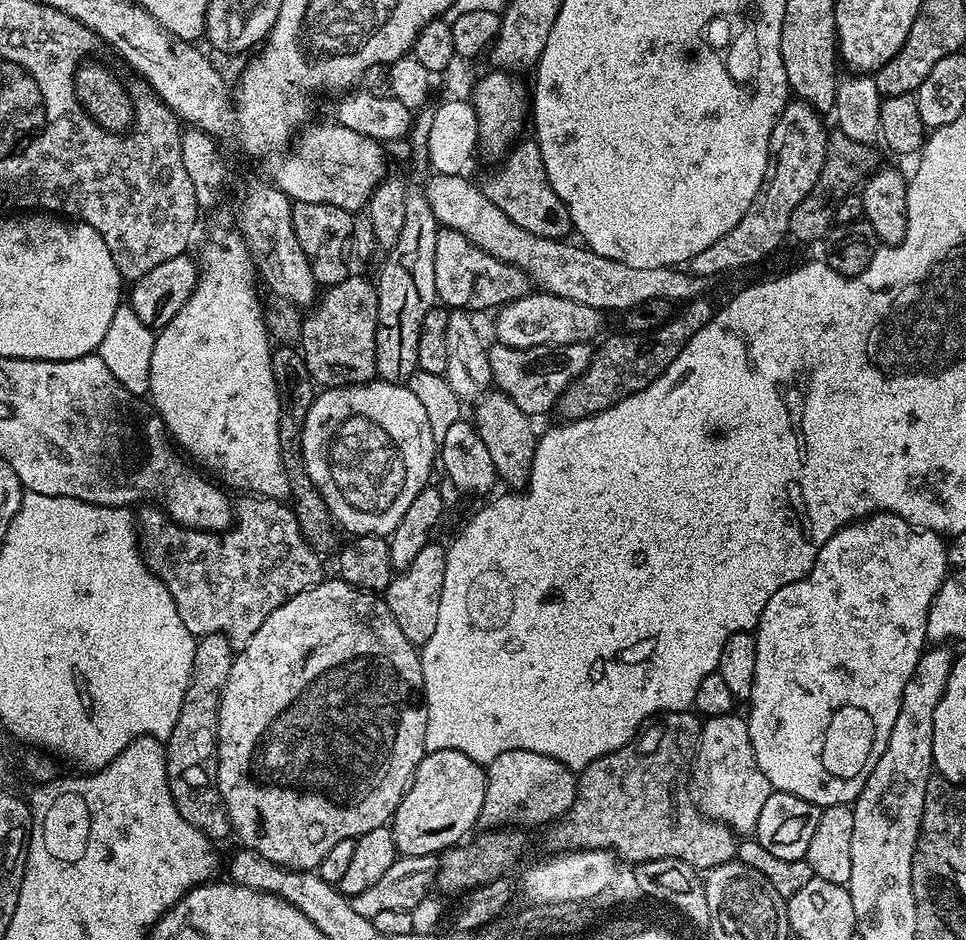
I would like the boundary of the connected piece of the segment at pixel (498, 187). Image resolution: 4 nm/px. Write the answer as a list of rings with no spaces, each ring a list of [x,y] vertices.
[[[524,138],[512,145],[510,151],[503,157],[501,166],[497,172],[489,174],[482,180],[482,187],[486,198],[510,218],[510,222],[515,222],[517,226],[522,226],[522,230],[530,230],[530,234],[538,234],[538,238],[550,238],[551,240],[564,240],[567,232],[573,231],[572,219],[568,204],[554,194],[554,186],[550,186],[550,178],[546,178],[546,166],[542,162],[542,150],[537,146],[535,139]]]

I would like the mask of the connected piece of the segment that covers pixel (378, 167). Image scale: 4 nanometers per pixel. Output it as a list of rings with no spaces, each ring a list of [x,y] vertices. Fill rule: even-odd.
[[[335,122],[314,124],[299,137],[296,153],[281,162],[274,179],[275,187],[293,202],[322,202],[353,214],[359,213],[359,208],[367,205],[372,192],[389,171],[384,161],[385,145]]]

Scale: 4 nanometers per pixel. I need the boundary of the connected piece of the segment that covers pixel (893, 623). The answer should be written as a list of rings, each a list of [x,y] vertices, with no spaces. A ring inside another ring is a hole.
[[[873,512],[871,516],[857,520],[855,524],[838,529],[830,538],[830,542],[822,546],[814,567],[801,580],[782,586],[782,590],[778,590],[778,594],[774,594],[774,598],[766,602],[766,610],[762,610],[754,629],[758,658],[754,662],[754,686],[746,704],[746,719],[754,758],[775,791],[794,794],[806,802],[826,809],[835,804],[851,805],[862,786],[866,786],[870,770],[878,766],[878,758],[882,758],[882,750],[886,750],[890,742],[890,730],[894,730],[894,718],[898,718],[898,710],[902,706],[902,690],[906,690],[906,682],[910,682],[910,674],[914,674],[918,658],[926,651],[928,611],[934,602],[934,594],[938,594],[945,576],[950,572],[945,543],[945,537],[940,533],[915,528],[893,512]]]

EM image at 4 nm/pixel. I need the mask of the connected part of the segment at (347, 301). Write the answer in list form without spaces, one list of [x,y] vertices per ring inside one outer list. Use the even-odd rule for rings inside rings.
[[[349,274],[345,280],[331,285],[328,292],[319,297],[318,303],[311,309],[312,313],[304,316],[302,338],[298,351],[310,370],[313,381],[321,389],[345,388],[348,384],[367,384],[377,379],[376,375],[376,331],[378,330],[378,294],[376,284],[364,276]]]

